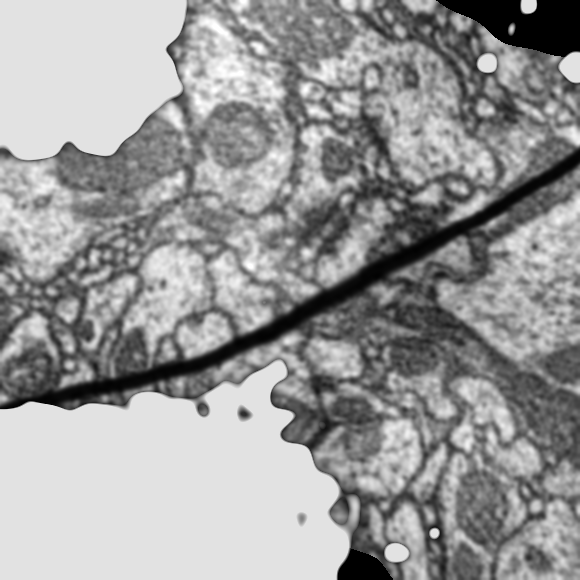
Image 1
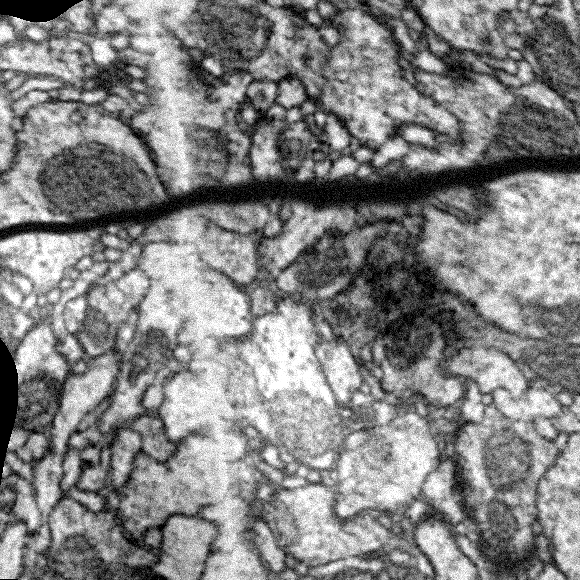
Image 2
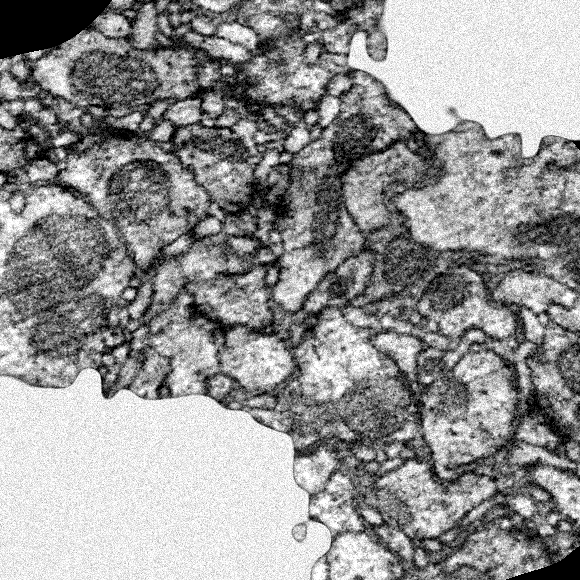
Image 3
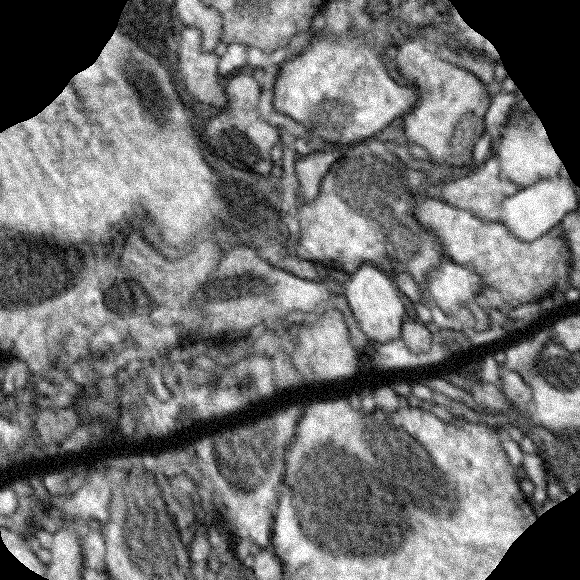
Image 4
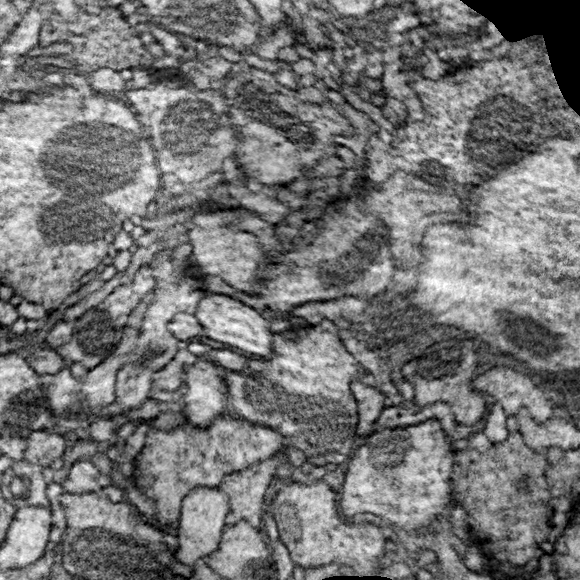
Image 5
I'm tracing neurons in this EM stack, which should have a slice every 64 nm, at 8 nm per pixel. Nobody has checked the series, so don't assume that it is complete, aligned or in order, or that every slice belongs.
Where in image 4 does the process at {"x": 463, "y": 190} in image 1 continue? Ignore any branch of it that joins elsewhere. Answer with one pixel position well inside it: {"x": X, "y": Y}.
{"x": 78, "y": 344}

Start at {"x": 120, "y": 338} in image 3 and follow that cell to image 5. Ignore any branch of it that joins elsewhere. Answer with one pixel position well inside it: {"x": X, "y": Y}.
{"x": 123, "y": 240}

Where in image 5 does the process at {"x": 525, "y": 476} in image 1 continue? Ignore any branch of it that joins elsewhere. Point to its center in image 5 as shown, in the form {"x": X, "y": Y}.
{"x": 556, "y": 434}

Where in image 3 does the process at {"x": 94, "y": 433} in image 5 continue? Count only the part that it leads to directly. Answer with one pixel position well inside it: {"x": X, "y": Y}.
{"x": 192, "y": 341}

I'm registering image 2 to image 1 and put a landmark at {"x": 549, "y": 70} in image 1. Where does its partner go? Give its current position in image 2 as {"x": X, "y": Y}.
{"x": 505, "y": 36}

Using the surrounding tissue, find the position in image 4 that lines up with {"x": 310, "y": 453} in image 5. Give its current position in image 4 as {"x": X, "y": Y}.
{"x": 395, "y": 171}

